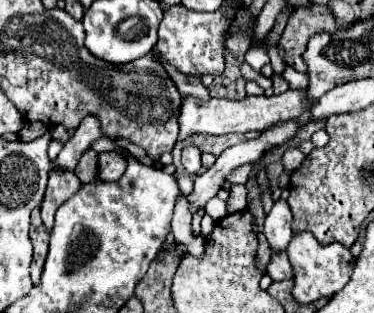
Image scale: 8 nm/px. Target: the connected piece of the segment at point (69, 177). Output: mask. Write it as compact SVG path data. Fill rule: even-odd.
M50 169L50 179L46 187L46 195L42 199L42 221L46 229L54 227L54 213L56 209L70 199L82 187L80 179L76 179L74 171L56 171Z

